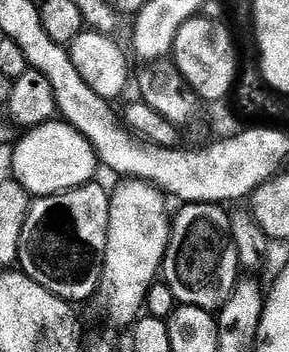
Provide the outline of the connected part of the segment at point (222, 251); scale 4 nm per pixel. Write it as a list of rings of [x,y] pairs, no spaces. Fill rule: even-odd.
[[[187,203],[171,223],[171,238],[163,256],[161,277],[180,305],[218,311],[231,297],[241,277],[238,249],[234,245],[230,212],[219,203]]]

